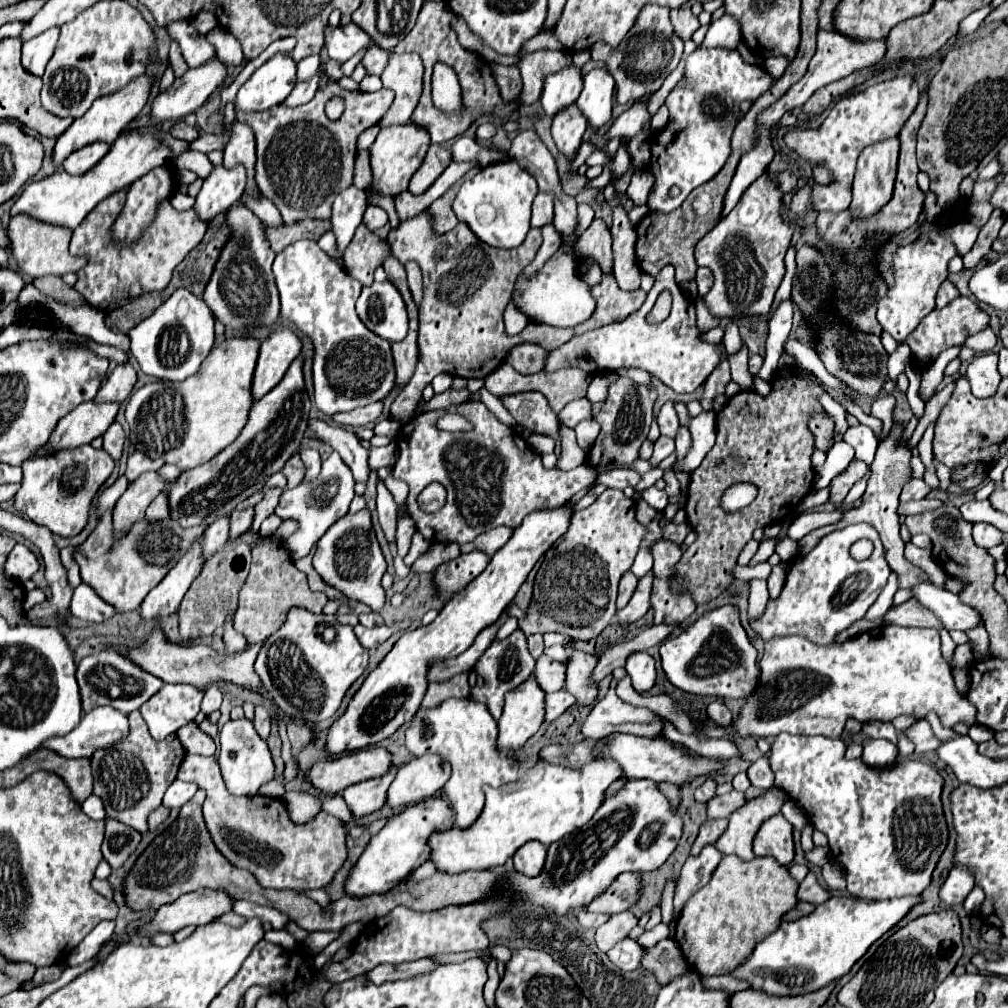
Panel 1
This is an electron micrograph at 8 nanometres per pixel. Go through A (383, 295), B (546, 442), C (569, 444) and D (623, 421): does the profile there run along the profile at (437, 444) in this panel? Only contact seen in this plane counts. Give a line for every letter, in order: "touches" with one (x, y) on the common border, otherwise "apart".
A: apart
B: touches (531, 448)
C: touches (570, 469)
D: touches (591, 465)

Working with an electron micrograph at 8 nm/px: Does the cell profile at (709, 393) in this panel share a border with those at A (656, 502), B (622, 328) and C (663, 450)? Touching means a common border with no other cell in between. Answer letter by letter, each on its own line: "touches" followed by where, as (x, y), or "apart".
A: apart
B: touches (713, 370)
C: apart

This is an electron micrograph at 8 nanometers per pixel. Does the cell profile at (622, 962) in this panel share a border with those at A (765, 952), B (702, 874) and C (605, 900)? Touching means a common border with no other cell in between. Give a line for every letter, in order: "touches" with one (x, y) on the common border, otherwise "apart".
A: apart
B: apart
C: apart

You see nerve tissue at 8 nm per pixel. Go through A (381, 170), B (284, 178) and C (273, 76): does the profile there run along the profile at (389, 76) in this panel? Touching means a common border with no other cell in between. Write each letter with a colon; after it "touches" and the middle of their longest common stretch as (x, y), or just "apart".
A: touches (395, 124)
B: touches (390, 103)
C: apart

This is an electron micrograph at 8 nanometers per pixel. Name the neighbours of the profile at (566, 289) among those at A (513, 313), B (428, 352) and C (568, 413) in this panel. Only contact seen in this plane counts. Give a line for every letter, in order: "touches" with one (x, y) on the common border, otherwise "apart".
A: touches (519, 308)
B: touches (572, 325)
C: apart

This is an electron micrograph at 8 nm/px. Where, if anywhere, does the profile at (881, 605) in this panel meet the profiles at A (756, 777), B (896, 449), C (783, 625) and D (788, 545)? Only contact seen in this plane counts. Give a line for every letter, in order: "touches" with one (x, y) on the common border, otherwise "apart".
A: apart
B: touches (897, 578)
C: touches (878, 595)
D: apart

